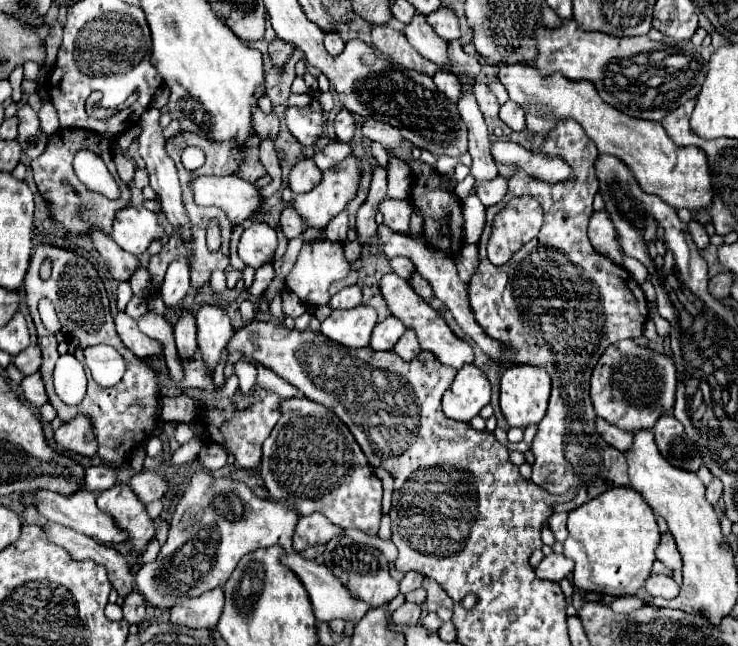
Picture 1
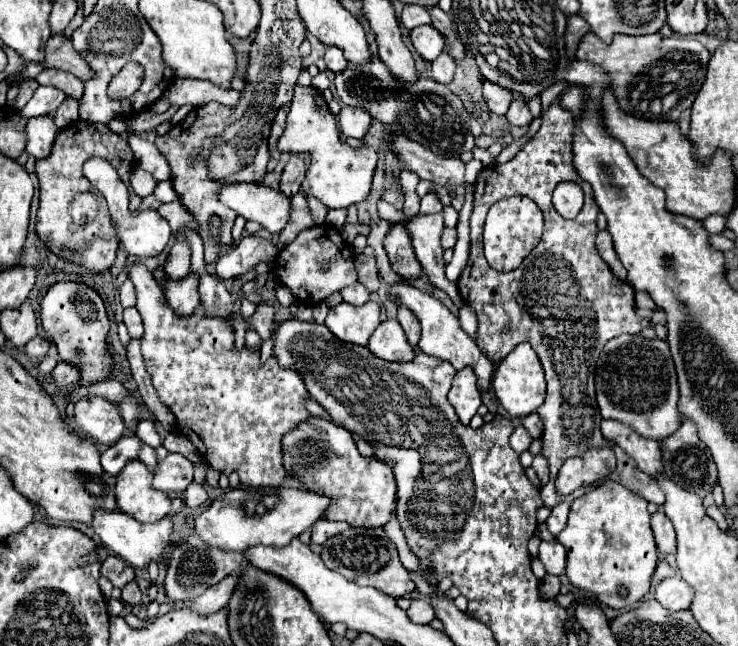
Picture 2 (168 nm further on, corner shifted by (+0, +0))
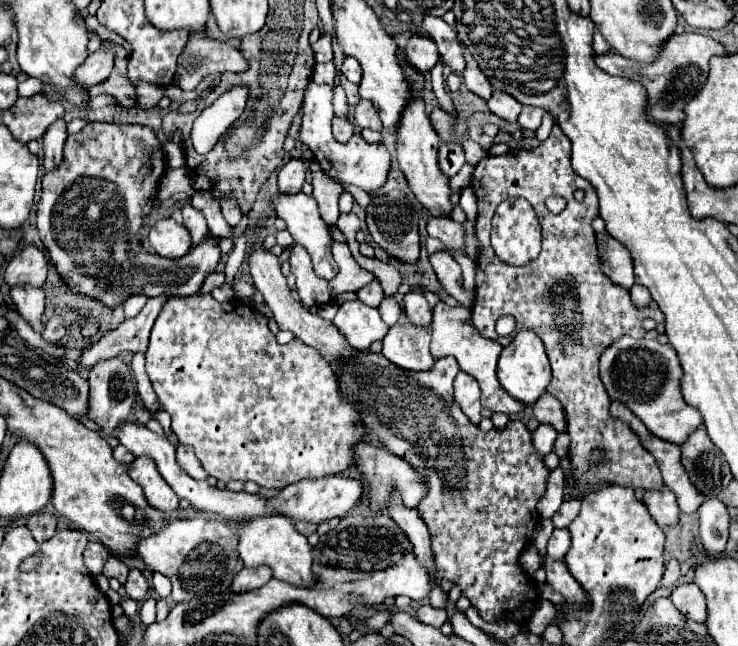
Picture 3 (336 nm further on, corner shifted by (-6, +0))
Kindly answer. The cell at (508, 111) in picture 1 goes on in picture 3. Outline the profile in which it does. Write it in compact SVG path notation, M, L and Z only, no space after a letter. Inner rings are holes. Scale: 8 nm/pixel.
M524 107L520 117L518 117L518 123L522 129L528 129L528 131L536 131L540 127L540 121L542 121L542 115L544 111L542 109L536 109L536 107Z

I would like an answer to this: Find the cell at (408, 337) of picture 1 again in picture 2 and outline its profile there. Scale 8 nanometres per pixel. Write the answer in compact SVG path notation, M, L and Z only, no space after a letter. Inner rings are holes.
M398 307L398 321L400 321L400 325L402 325L402 329L404 329L404 333L406 333L410 345L412 345L414 349L418 349L420 323L418 323L418 319L414 317L414 313L412 313L410 309L406 309L406 307Z

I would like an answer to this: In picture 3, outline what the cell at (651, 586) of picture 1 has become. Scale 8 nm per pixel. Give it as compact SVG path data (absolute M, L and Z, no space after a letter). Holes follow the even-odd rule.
M686 583L686 585L676 587L676 589L672 591L672 595L670 595L670 601L674 603L676 609L680 609L680 613L682 613L686 619L704 623L706 617L708 617L704 593L700 591L700 587L698 587L696 583Z

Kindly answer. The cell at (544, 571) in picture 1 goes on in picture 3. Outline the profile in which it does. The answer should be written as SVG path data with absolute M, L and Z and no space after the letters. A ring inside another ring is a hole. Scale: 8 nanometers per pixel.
M554 529L552 537L548 541L546 559L564 559L568 547L570 547L570 531L568 529Z

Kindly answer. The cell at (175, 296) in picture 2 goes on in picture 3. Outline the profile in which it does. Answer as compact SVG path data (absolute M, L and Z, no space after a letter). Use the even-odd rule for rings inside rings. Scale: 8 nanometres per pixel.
M88 123L82 131L78 131L74 135L68 135L66 145L64 145L64 161L60 163L60 167L48 171L42 177L42 193L40 193L40 201L38 201L38 231L40 231L40 237L42 237L42 243L46 247L46 251L50 255L50 261L54 263L58 275L64 279L64 283L72 291L76 291L76 293L80 293L84 297L92 297L96 301L102 301L110 309L118 307L120 303L124 303L132 295L146 295L146 297L154 295L156 297L160 293L166 293L166 295L188 297L188 295L194 295L200 289L202 279L206 279L208 273L218 267L220 247L218 247L218 237L212 235L212 233L206 233L204 239L196 245L196 251L190 251L188 255L184 255L184 259L164 259L164 257L160 257L156 253L146 251L144 245L140 243L142 221L152 211L152 205L158 201L158 185L160 185L160 179L164 177L166 169L168 167L166 167L166 157L164 157L164 151L162 151L162 143L158 141L156 133L150 127L144 127L144 125L118 125L118 123Z

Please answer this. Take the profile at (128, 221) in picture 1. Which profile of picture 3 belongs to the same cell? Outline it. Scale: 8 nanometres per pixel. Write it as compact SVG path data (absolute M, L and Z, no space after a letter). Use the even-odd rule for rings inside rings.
M160 219L150 231L150 245L152 251L166 259L180 259L192 249L190 231L170 219Z

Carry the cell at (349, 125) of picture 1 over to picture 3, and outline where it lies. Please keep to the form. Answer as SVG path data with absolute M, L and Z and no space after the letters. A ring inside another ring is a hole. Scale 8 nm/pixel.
M360 101L354 109L354 123L362 129L370 127L370 129L376 129L376 131L382 131L382 121L378 117L378 111L372 107L372 103L368 101Z

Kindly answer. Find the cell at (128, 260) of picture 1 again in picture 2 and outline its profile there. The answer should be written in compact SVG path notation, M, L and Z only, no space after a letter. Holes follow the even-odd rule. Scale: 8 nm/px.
M142 261L124 263L122 271L134 283L138 301L136 307L142 315L144 335L142 335L142 355L148 373L152 375L154 389L168 409L176 415L178 431L190 439L200 451L202 459L210 463L216 471L232 473L238 471L244 487L276 487L286 477L282 467L282 447L280 439L286 431L296 427L296 423L306 421L310 413L304 409L302 401L308 397L308 391L302 383L302 377L292 369L282 369L272 357L270 363L260 365L260 353L248 349L234 349L234 331L226 319L206 319L202 307L194 311L192 317L176 317L172 307L156 283L154 275L146 269Z

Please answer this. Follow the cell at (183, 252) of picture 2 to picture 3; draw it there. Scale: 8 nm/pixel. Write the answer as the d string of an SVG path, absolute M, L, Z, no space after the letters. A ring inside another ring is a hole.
M192 203L190 205L184 205L182 209L182 217L184 217L184 225L188 227L190 235L192 235L192 243L200 243L200 237L204 237L208 233L208 227L206 227L206 217L202 215L202 211L194 209Z

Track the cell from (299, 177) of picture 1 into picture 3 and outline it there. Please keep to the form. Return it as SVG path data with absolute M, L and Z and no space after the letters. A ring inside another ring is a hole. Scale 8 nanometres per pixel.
M290 159L288 163L282 165L278 173L278 191L286 195L300 193L304 177L306 177L306 165L300 159Z

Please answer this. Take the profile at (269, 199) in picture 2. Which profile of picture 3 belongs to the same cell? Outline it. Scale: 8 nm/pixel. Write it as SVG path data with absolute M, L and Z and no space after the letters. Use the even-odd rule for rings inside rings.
M296 193L296 195L278 195L274 201L274 209L278 211L278 217L282 217L288 225L290 235L294 237L296 243L300 243L302 247L308 249L308 253L312 255L312 263L314 263L314 271L316 275L320 275L322 279L334 279L338 275L338 265L330 253L334 239L330 235L330 227L324 223L324 219L320 217L318 211L318 203L314 197L304 195L304 193Z

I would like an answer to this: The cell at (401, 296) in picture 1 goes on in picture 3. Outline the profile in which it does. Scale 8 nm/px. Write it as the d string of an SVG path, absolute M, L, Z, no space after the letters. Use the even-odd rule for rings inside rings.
M438 303L434 307L434 331L432 331L432 345L430 345L430 351L432 355L438 359L438 357L444 357L444 355L450 355L458 361L460 369L468 375L472 375L480 387L482 387L482 407L488 407L490 411L500 411L500 413L506 413L506 415L512 415L512 413L520 413L526 409L524 403L516 401L514 397L510 397L502 385L498 383L498 377L496 377L496 359L498 359L498 353L502 351L502 345L492 341L492 339L486 339L482 337L476 327L472 325L470 321L470 311L464 309L464 307L448 307L446 303Z

